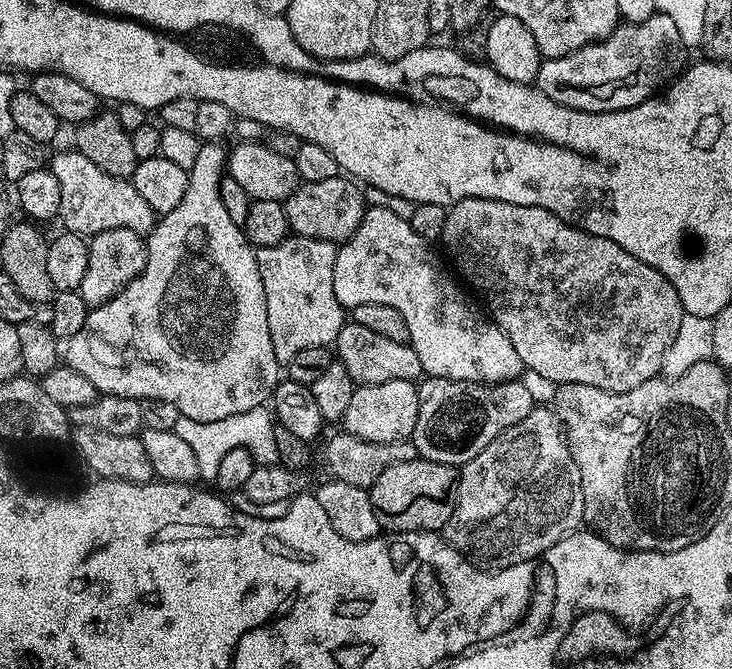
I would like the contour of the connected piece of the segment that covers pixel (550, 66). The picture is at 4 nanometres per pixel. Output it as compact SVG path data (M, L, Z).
M655 12L648 21L621 23L612 33L593 44L582 46L582 50L574 50L562 58L550 58L540 65L534 86L546 98L554 98L556 104L570 106L583 112L617 112L638 106L657 95L665 86L672 83L686 67L686 49L674 21L666 18L666 14Z

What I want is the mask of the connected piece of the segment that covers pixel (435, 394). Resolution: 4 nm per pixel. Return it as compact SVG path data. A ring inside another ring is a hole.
M428 376L419 381L418 387L418 422L414 422L411 442L421 457L430 462L463 466L482 454L498 434L522 422L534 407L530 390L526 390L520 378L506 384L486 385Z

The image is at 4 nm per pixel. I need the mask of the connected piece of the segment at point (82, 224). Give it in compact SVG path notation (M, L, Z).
M77 150L60 152L53 160L51 157L50 169L54 177L58 178L59 189L62 192L61 210L58 220L59 223L64 223L63 227L67 229L67 231L85 238L91 238L97 236L102 230L125 228L126 230L134 230L141 234L147 234L156 227L158 213L154 210L150 210L149 204L139 196L138 190L134 190L131 179L106 174L105 171L100 170L98 166L94 166L94 163L90 162L85 154Z

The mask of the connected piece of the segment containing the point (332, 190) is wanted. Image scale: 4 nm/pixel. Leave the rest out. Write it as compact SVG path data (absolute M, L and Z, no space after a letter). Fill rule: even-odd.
M341 174L322 182L304 182L283 201L288 227L295 235L343 242L352 237L362 222L366 201L361 185Z

